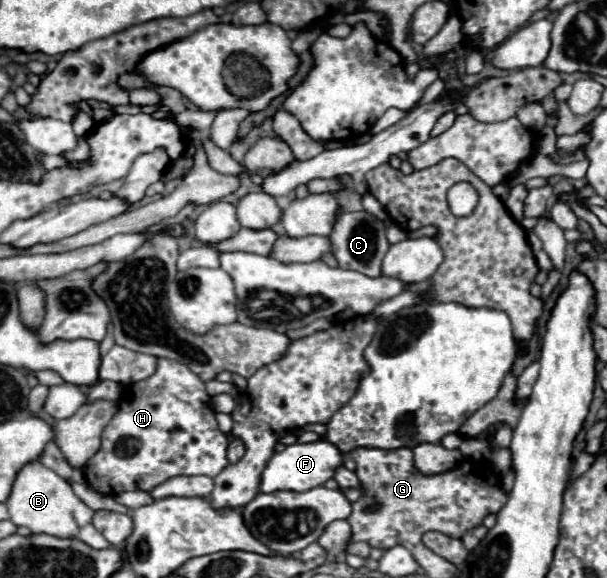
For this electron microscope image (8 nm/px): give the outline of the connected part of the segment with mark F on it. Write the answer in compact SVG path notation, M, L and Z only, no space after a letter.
M319 439L313 443L293 443L293 445L287 445L285 449L277 451L269 459L269 463L263 471L259 491L261 493L273 493L273 491L281 491L281 489L309 491L309 489L319 487L325 481L329 481L335 475L335 467L341 467L341 465L343 465L343 453L327 439Z

